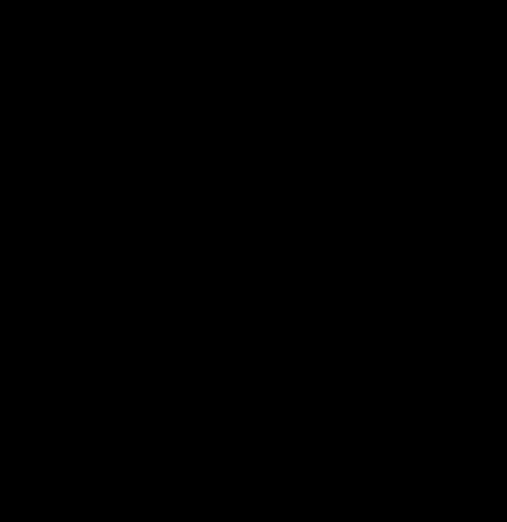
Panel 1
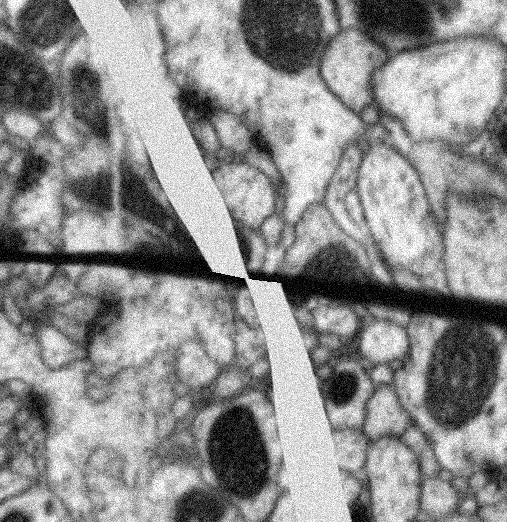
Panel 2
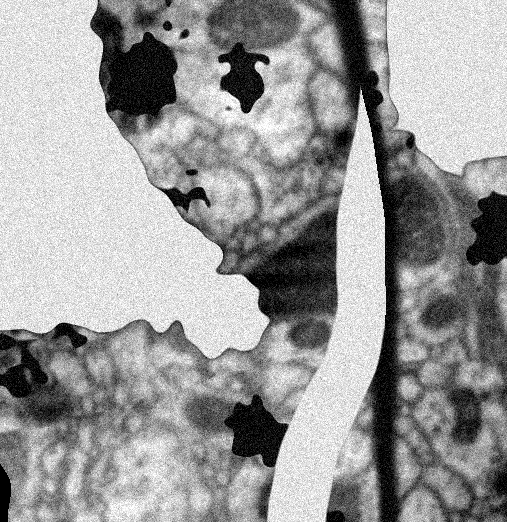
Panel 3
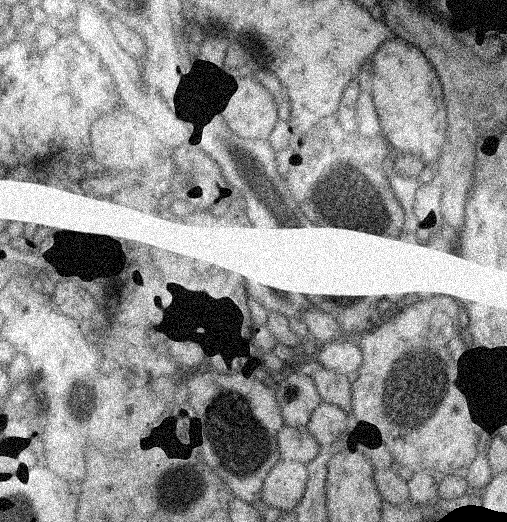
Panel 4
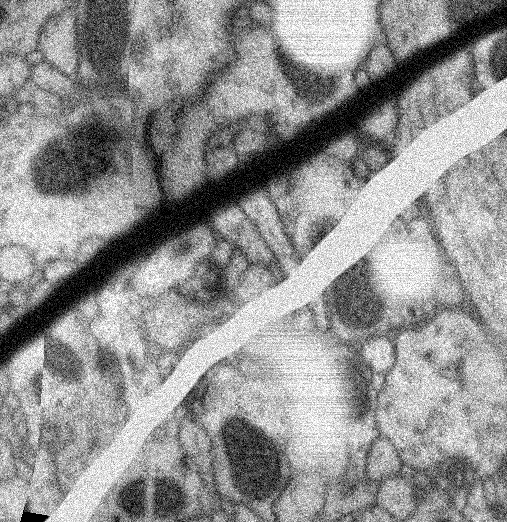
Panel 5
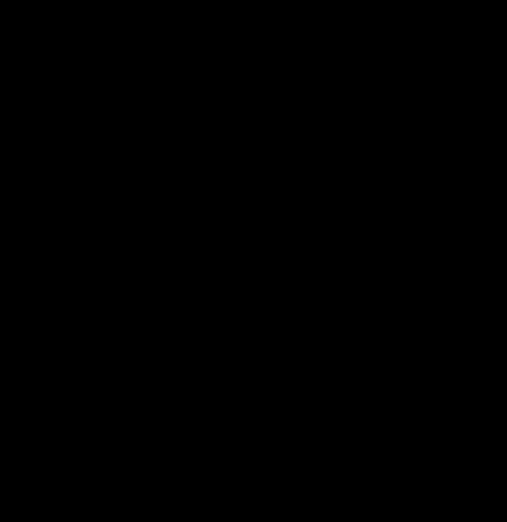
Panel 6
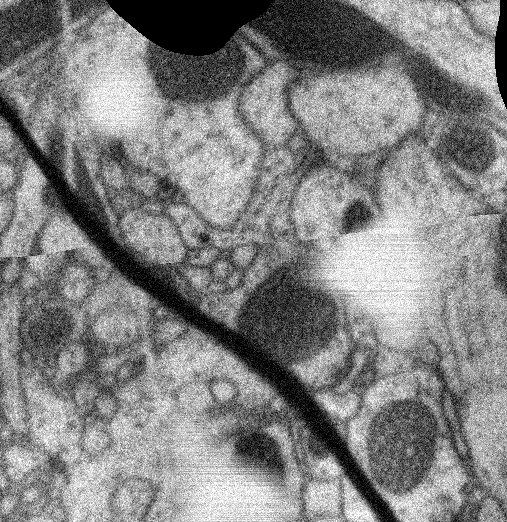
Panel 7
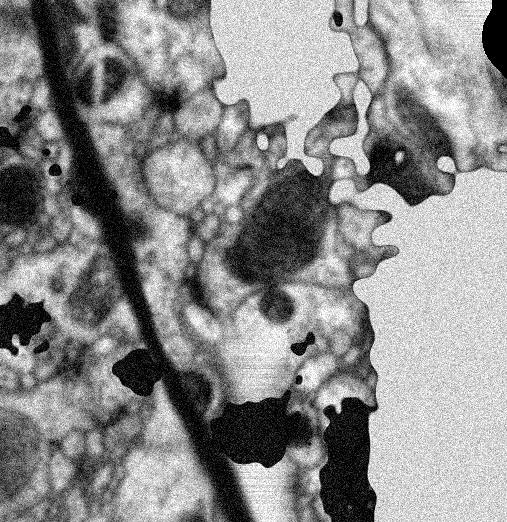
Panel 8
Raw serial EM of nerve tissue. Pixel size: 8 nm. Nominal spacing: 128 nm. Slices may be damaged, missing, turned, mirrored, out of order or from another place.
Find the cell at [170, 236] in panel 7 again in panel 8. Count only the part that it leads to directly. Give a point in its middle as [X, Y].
[182, 177]

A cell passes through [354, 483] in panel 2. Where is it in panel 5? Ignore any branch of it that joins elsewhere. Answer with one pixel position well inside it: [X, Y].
[307, 494]

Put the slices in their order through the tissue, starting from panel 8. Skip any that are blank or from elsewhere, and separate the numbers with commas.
8, 3, 7, 2, 4, 5

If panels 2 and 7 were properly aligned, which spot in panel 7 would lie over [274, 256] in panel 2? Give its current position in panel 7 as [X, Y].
[234, 284]

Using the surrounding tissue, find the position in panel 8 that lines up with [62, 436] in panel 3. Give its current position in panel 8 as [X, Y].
[64, 435]

